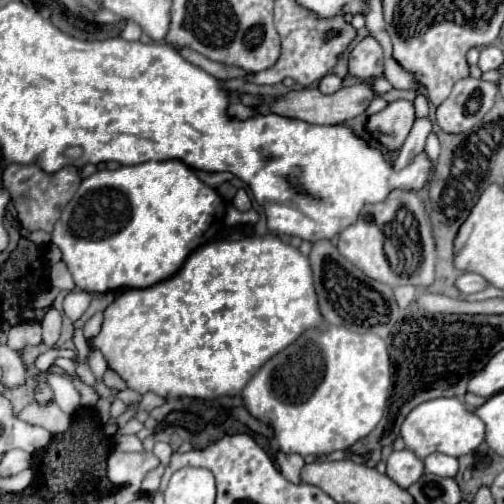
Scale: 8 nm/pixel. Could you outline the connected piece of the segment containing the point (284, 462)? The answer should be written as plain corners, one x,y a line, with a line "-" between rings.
278,449
276,461
278,461
278,465
280,465
282,475
284,475
288,481
300,483
300,469
304,467
304,457
302,457
302,455
296,455
296,453
282,453
282,451

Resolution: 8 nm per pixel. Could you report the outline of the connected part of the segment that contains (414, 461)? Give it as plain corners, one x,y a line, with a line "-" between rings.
410,449
404,451
392,451
392,455
386,461
388,469
386,475
398,483
402,489
408,489
412,483
416,483
424,473
424,463
418,459

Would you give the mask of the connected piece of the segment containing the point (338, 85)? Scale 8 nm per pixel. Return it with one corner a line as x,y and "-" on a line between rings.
326,75
322,81
320,81
320,85
318,85
318,89
320,91
324,91
324,93
336,93
338,89
342,89
342,77
338,77
338,75

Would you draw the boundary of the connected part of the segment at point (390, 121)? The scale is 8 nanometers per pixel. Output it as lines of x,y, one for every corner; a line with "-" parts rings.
398,99
390,103
384,111
370,115
368,119
368,131
388,147
388,151
396,151
402,147
404,139
408,137
408,131
412,129
416,115
414,115
414,103
406,99

